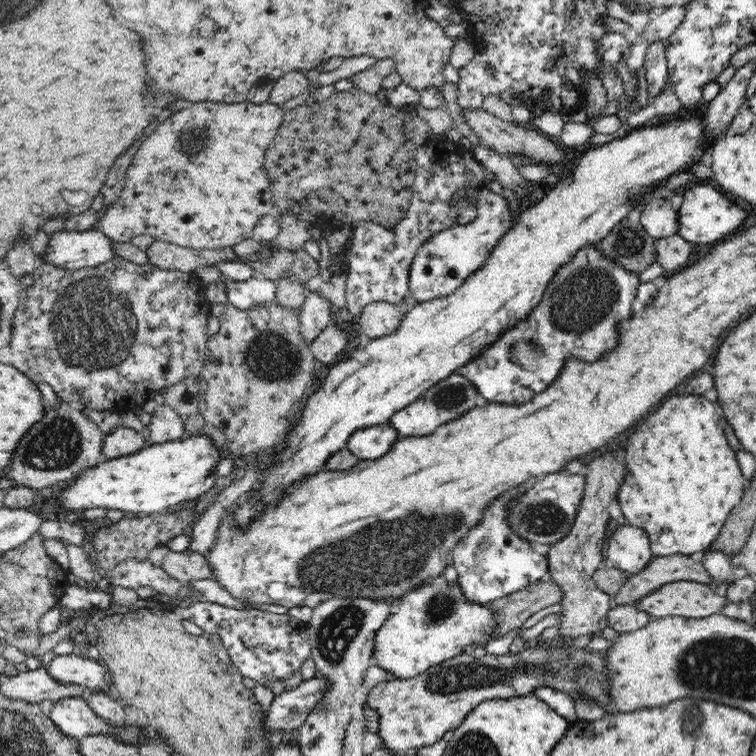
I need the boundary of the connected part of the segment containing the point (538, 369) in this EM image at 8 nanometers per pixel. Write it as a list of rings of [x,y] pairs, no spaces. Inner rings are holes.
[[[596,247],[578,250],[574,260],[554,274],[540,304],[494,344],[456,374],[469,380],[487,401],[520,404],[553,383],[565,358],[594,360],[614,346],[614,324],[630,316],[630,303],[640,284],[638,273],[614,266]]]

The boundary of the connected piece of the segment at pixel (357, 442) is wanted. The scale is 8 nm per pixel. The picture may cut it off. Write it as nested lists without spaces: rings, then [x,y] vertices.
[[[389,423],[367,426],[350,434],[346,440],[346,449],[360,461],[374,460],[386,454],[398,434]]]

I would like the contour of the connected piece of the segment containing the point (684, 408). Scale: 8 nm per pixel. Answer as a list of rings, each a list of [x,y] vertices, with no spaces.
[[[676,396],[662,402],[662,406],[642,420],[628,436],[623,462],[626,478],[618,487],[616,498],[626,522],[648,533],[654,557],[706,552],[710,542],[716,540],[726,514],[741,501],[745,490],[742,470],[738,468],[736,456],[718,420],[716,406],[704,396]]]

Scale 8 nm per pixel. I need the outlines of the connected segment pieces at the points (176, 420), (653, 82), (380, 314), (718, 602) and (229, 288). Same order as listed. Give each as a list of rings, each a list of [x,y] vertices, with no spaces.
[[[166,404],[157,405],[144,432],[151,445],[175,442],[184,437],[183,418]]]
[[[652,41],[645,52],[648,96],[654,98],[663,89],[667,78],[666,41]]]
[[[372,302],[364,306],[360,312],[359,323],[360,332],[365,340],[377,339],[387,334],[392,334],[403,319],[399,304],[388,302]]]
[[[676,581],[661,586],[632,605],[652,618],[682,616],[699,619],[720,612],[727,602],[722,592],[708,584]]]
[[[257,275],[243,281],[226,280],[223,285],[228,303],[239,310],[254,309],[277,300],[275,281]]]

